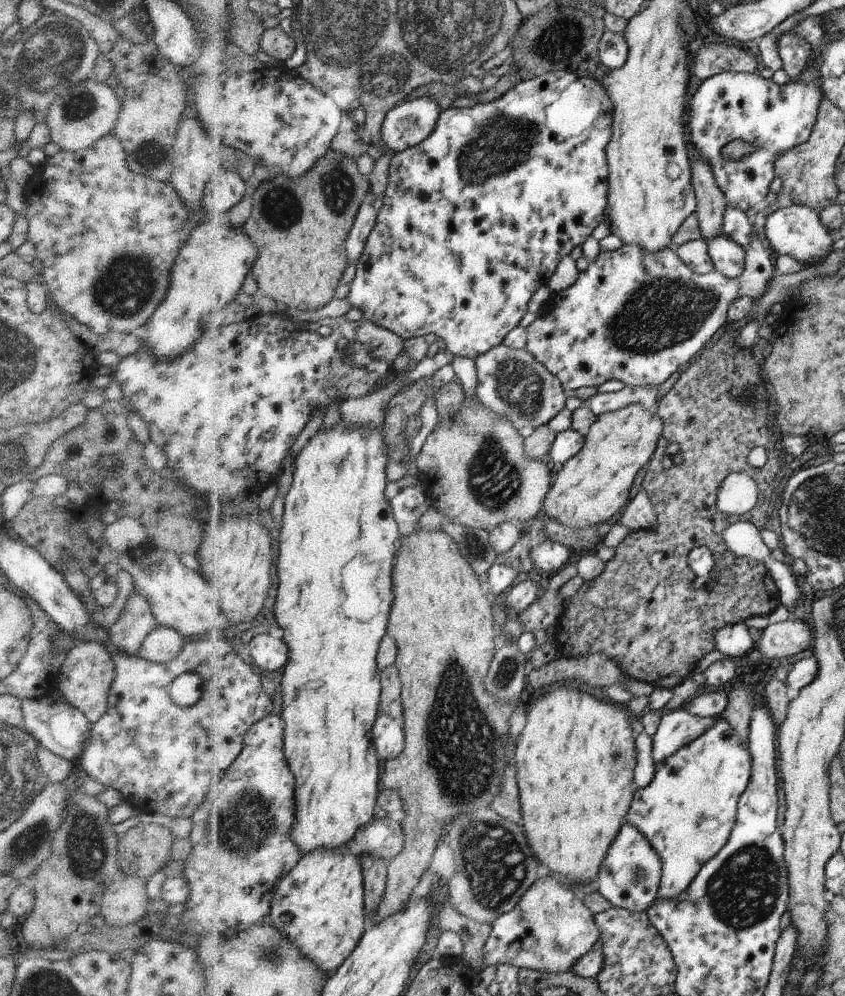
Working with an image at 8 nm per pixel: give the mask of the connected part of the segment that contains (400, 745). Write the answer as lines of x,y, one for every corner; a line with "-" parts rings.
381,715
374,727
374,744
380,758
386,762
397,759
406,750
406,741
404,719

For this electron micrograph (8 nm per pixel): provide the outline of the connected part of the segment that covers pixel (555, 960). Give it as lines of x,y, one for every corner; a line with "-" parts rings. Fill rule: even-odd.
547,875
536,879
534,884
522,895
517,905
508,912
502,913
492,922
491,931
485,948
474,972
480,974
485,966
506,963
523,970
548,971
549,973
565,973
571,971
598,940
598,928
594,924
592,912
572,894
572,887
562,884
554,876

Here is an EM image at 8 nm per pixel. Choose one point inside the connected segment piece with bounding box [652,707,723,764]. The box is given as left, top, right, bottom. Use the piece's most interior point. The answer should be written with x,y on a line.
678,727

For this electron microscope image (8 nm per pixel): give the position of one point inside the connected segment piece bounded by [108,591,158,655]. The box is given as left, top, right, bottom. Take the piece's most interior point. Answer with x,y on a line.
135,621

